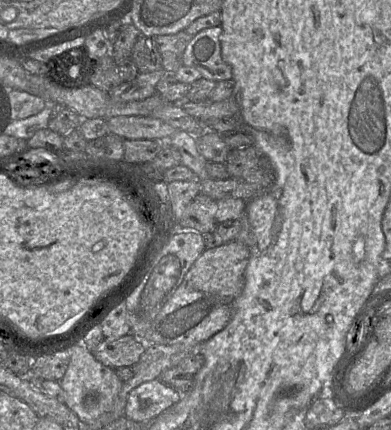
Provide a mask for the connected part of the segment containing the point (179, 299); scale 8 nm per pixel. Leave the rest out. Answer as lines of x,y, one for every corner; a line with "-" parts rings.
239,241
205,249
182,283
164,304
144,336
146,344
197,346
223,330
232,316
232,304
242,293
250,251

